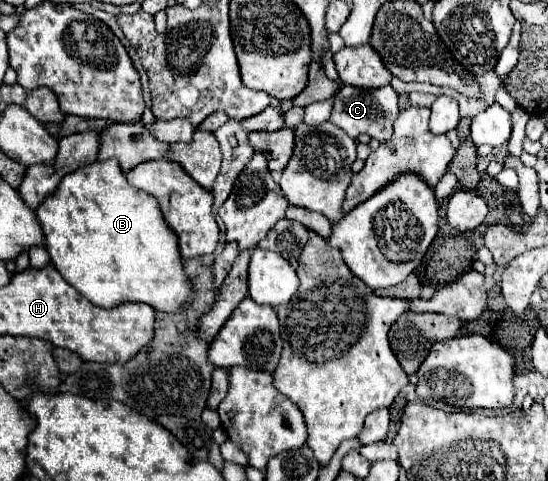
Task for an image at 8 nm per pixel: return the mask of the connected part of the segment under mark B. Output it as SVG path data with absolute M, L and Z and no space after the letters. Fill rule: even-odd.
M95 160L93 164L85 164L83 168L67 174L45 204L37 208L37 218L43 228L45 246L53 266L81 296L93 304L113 308L121 302L145 302L163 312L177 312L187 304L191 286L185 280L175 234L161 218L157 200L129 186L119 160Z

